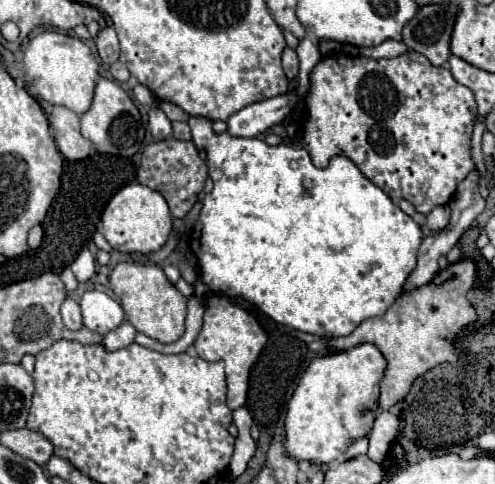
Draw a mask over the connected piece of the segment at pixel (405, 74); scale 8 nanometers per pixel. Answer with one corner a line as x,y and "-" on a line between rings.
407,52
391,60
333,54
321,58
311,70
309,82
301,146
309,152
315,166
325,168
333,156
347,156
373,184
389,194
393,202
405,198
425,216
435,206
447,204
453,198
457,184
475,168
469,148
477,102
473,92
459,84
447,66
435,68
419,52

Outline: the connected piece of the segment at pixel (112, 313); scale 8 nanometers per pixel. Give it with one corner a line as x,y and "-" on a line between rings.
87,290
83,294
81,314
83,314
83,326
99,334
107,334
125,320
121,304
99,290

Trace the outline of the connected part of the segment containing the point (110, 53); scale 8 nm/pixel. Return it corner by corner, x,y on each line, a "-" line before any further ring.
111,26
103,28
97,38
95,38
95,46
97,46
97,52
103,60
103,64
113,64
119,60
119,40
117,40
117,34

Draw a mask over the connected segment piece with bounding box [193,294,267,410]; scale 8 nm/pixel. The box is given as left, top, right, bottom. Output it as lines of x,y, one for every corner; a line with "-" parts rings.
213,294
211,304
205,310
203,316
203,328
195,340
195,352
203,360
223,360
225,372
227,372
227,406
229,410
241,408
247,400
247,388
249,388
249,372
253,362
257,360
259,352
267,343
267,334
257,322
255,316
233,304
227,296

